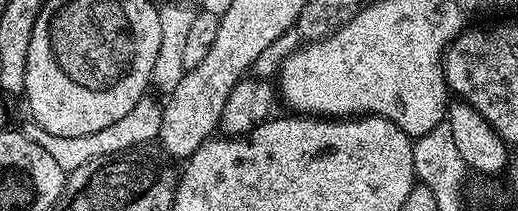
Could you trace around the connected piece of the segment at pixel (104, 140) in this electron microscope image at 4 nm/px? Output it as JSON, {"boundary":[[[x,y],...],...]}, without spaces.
{"boundary":[[[146,97],[138,101],[135,109],[127,113],[115,125],[107,125],[107,129],[99,129],[99,133],[87,133],[83,137],[55,137],[55,133],[47,133],[38,123],[29,121],[24,124],[23,130],[27,138],[35,141],[39,149],[52,157],[66,173],[79,169],[79,165],[87,165],[87,161],[95,161],[95,157],[107,157],[132,147],[144,147],[152,144],[161,134],[162,113],[164,106],[160,100]]]}

